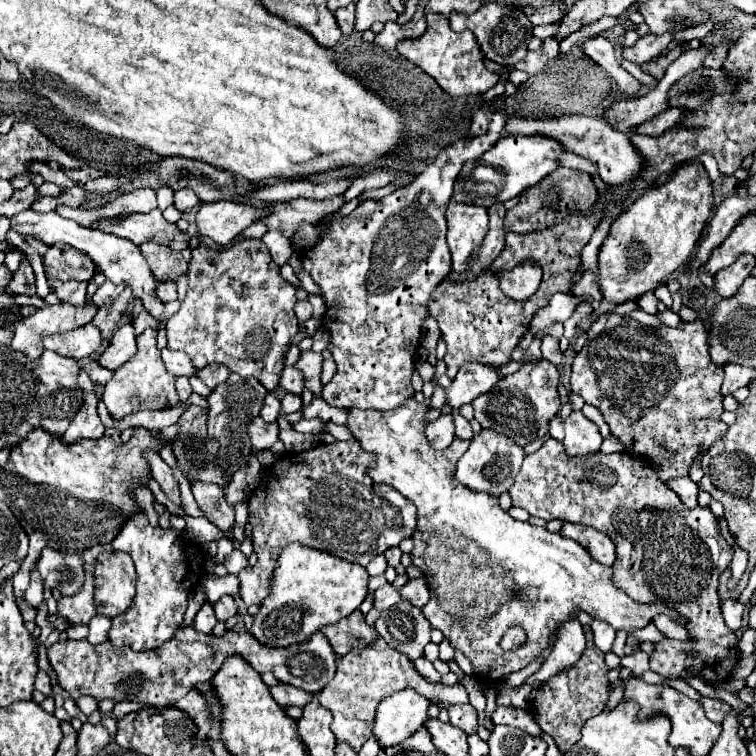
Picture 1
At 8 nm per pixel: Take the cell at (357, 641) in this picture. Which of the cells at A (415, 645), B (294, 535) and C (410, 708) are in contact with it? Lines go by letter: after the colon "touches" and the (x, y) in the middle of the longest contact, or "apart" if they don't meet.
A: touches (376, 630)
B: apart
C: apart

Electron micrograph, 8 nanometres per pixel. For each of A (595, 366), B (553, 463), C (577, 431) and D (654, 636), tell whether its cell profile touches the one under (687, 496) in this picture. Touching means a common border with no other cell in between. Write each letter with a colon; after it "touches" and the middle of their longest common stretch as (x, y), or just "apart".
A: touches (677, 478)
B: touches (680, 498)
C: apart
D: apart

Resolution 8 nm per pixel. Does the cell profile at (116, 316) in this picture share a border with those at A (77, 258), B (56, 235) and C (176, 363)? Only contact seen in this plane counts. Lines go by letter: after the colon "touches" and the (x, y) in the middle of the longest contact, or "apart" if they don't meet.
A: apart
B: touches (131, 288)
C: apart

